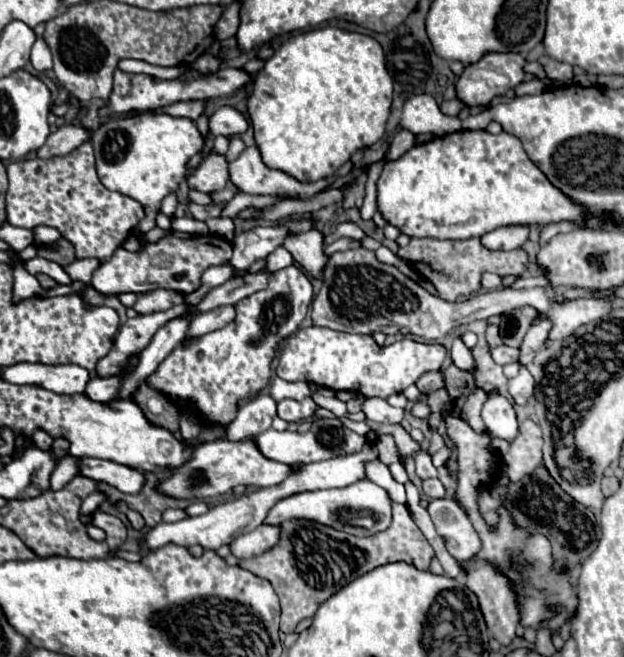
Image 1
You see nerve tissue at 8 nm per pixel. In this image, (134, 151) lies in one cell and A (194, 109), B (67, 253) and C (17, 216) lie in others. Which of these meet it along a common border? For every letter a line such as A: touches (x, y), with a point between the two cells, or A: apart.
A: touches (172, 115)
B: apart
C: touches (116, 191)

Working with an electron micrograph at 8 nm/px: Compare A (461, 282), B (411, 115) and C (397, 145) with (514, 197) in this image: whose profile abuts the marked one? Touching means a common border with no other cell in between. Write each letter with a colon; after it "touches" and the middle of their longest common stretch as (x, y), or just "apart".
A: touches (446, 239)
B: touches (448, 133)
C: touches (402, 155)

